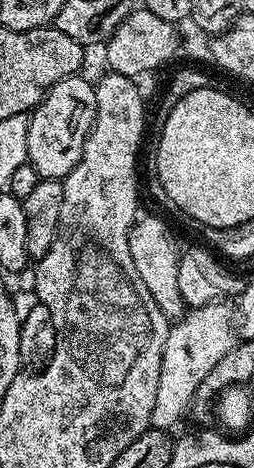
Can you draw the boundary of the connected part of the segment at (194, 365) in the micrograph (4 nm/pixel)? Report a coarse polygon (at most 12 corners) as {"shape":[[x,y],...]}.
{"shape":[[194,306],[168,328],[152,428],[172,430],[237,343],[233,313]]}

